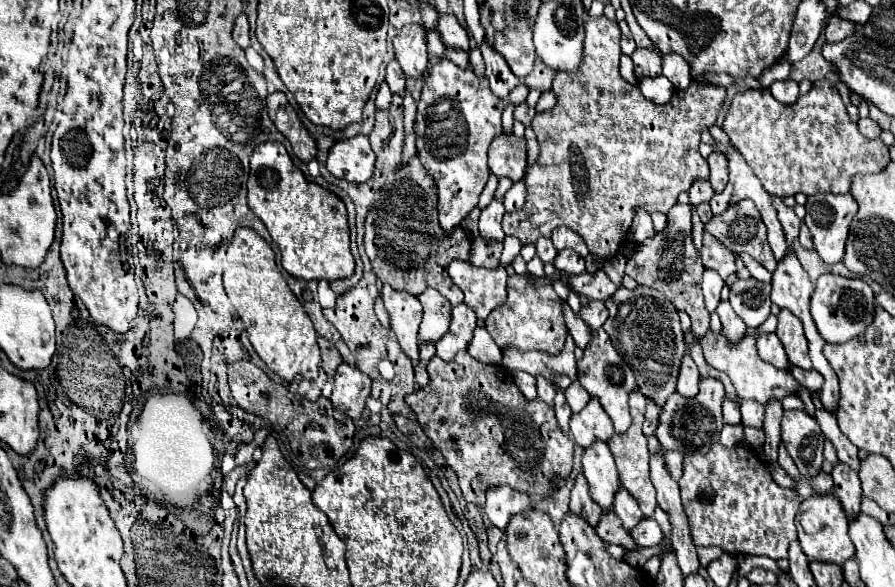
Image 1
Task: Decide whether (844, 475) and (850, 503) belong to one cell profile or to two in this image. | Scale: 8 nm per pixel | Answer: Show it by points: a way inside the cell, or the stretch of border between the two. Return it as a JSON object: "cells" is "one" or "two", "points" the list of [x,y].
{"cells":"one","points":[[852,499]]}

